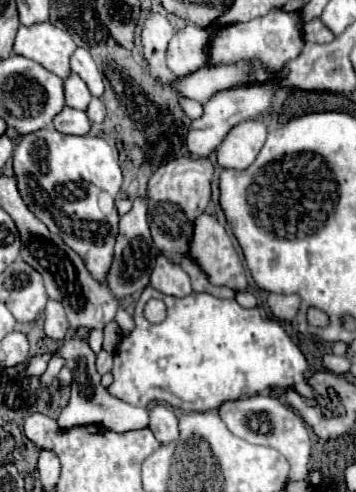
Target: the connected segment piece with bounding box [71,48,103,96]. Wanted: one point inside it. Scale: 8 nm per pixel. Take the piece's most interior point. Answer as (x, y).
(81, 62)

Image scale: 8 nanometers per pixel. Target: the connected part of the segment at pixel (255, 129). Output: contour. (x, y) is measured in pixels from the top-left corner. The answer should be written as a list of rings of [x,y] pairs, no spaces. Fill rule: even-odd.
[[[261,120],[237,124],[217,148],[217,162],[223,168],[245,170],[253,164],[267,138],[267,126]]]

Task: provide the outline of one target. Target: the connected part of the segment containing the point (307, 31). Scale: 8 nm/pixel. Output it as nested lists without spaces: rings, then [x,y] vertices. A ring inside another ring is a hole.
[[[319,18],[303,24],[303,40],[307,40],[307,42],[325,44],[325,42],[331,42],[333,38],[335,38],[333,32]]]

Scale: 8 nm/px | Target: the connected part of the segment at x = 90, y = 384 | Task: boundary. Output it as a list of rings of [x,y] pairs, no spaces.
[[[77,328],[75,334],[71,334],[53,354],[65,360],[67,368],[73,368],[73,386],[71,386],[71,398],[69,404],[63,408],[59,416],[59,426],[61,428],[73,428],[73,426],[87,426],[87,424],[101,424],[107,430],[113,432],[129,432],[129,430],[139,430],[147,428],[147,408],[139,408],[133,404],[127,404],[119,398],[113,398],[99,382],[99,372],[95,370],[95,352],[87,344],[87,334],[89,328]]]

